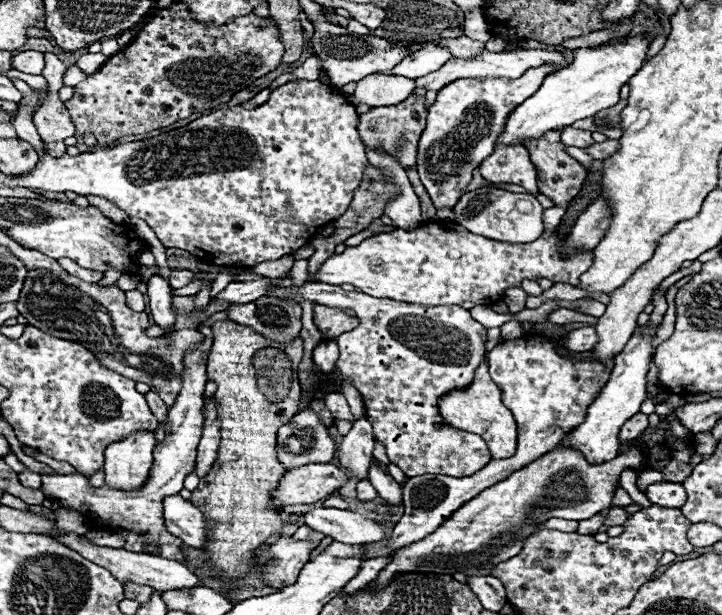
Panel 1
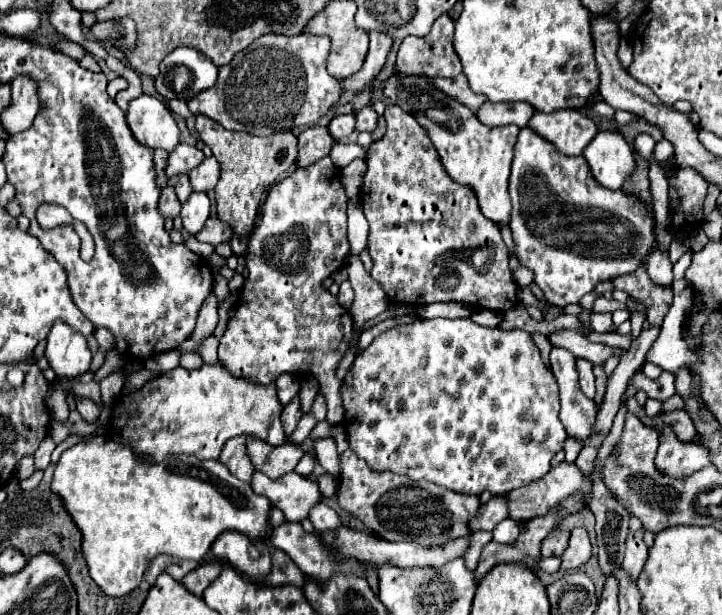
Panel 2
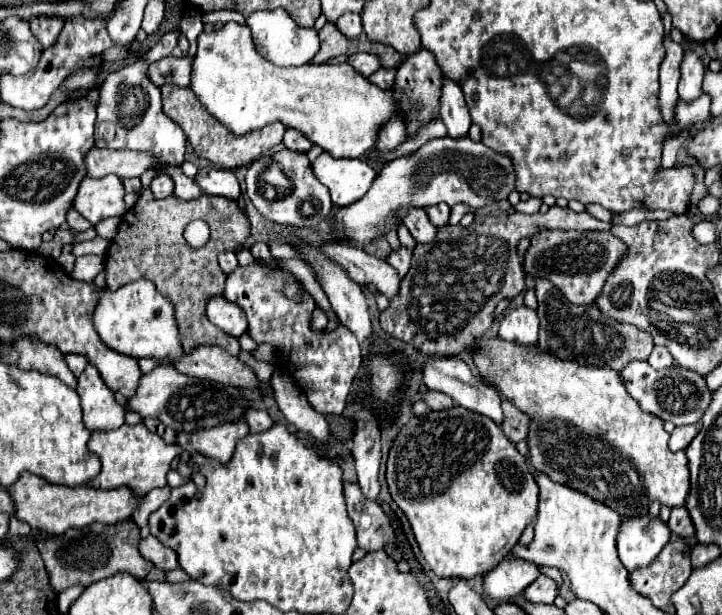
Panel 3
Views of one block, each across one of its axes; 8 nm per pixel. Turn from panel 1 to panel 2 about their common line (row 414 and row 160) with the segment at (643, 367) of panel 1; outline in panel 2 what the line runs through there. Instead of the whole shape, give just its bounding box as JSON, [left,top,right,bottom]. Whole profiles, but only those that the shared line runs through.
[582,132,634,190]

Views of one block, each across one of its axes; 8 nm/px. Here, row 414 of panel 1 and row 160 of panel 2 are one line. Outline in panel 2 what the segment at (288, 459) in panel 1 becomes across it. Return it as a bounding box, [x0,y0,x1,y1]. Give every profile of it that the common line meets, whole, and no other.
[296,126,334,168]

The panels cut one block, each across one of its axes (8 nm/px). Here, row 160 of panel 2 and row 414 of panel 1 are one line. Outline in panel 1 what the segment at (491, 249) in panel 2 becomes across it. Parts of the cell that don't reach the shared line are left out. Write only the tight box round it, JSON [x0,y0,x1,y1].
[298,282,490,478]

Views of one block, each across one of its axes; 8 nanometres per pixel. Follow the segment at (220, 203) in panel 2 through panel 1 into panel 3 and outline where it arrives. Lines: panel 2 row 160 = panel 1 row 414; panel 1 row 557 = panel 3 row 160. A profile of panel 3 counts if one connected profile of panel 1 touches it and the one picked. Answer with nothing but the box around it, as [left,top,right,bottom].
[162,84,286,170]

